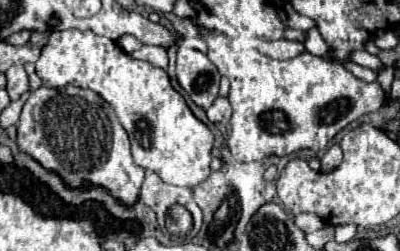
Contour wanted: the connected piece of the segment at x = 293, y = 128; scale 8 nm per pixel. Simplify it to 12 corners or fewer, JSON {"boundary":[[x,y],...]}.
{"boundary":[[198,27],[230,79],[236,161],[322,151],[384,89],[304,53],[232,51]]}

